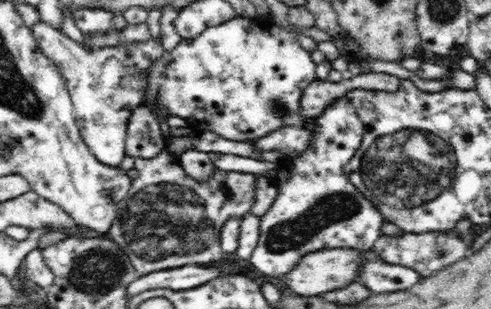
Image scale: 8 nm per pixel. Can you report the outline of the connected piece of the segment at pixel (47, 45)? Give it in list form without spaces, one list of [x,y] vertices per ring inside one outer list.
[[[45,22],[30,26],[38,48],[60,69],[68,89],[79,134],[102,165],[120,167],[125,153],[125,138],[131,112],[142,105],[146,78],[154,62],[164,54],[160,40],[130,42],[101,49],[86,49],[61,30]]]

